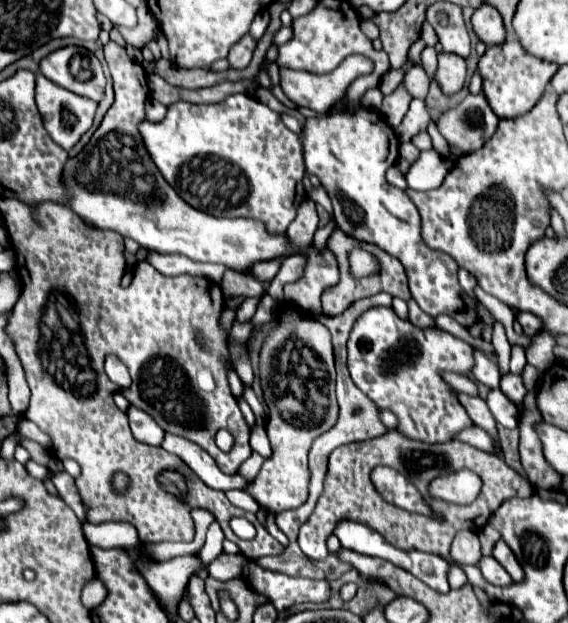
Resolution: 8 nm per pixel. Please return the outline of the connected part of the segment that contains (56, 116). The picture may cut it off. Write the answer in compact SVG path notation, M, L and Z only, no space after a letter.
M37 75L37 89L35 89L35 101L39 107L39 113L43 117L43 125L47 129L47 133L51 135L51 139L55 143L59 143L63 149L71 149L81 135L91 127L93 123L93 115L95 115L95 107L97 103L87 99L87 97L79 97L77 93L71 93L59 85L55 85L53 81L49 81L45 75Z

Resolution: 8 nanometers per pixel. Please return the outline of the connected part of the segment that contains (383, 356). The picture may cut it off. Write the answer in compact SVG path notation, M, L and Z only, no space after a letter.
M375 307L367 309L367 313L355 321L347 351L353 383L371 397L377 407L387 407L397 421L403 421L403 435L407 439L443 443L473 425L457 399L457 391L443 381L445 371L459 375L473 371L475 359L469 343L439 327L419 329L411 325L409 319L401 319L393 307Z

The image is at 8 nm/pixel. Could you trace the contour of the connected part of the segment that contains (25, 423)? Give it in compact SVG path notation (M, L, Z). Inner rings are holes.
M21 419L18 423L17 431L24 437L41 444L45 450L51 451L51 439L43 433L35 423L28 419Z

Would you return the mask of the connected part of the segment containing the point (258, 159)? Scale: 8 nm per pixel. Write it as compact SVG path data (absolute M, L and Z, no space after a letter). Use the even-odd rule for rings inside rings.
M249 93L229 95L225 103L195 105L189 101L179 101L175 105L169 105L163 121L141 121L139 133L143 137L147 153L151 155L163 179L179 193L179 197L183 197L183 201L199 211L207 211L209 215L251 217L263 221L269 233L285 233L289 223L295 219L297 205L307 199L301 183L305 175L305 165L299 135L289 131L281 123L279 113L271 111Z

